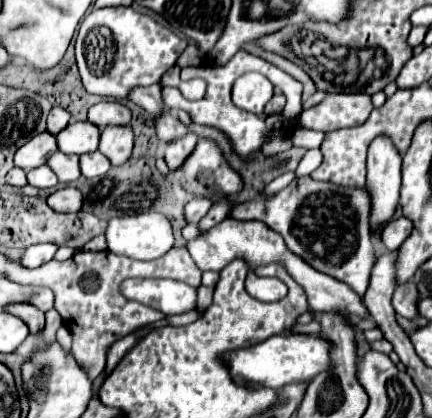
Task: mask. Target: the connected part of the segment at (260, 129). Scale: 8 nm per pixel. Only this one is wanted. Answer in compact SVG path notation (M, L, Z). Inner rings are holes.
M244 50L236 52L224 66L216 66L212 60L204 60L204 64L200 64L200 66L186 66L186 68L182 68L182 72L180 72L180 78L182 78L182 80L190 80L190 78L202 78L202 80L206 80L206 84L208 84L206 96L204 96L202 100L190 102L190 100L186 100L186 98L180 94L178 88L164 88L164 90L162 90L164 106L168 106L170 110L178 110L178 108L186 110L196 124L208 124L208 126L220 128L222 132L226 132L226 134L230 136L230 140L232 140L232 144L234 144L234 150L236 150L238 154L248 154L248 152L260 148L260 146L266 142L268 130L266 130L266 126L264 126L262 120L258 120L254 114L246 114L244 110L236 108L234 102L232 102L232 98L230 98L232 84L236 82L236 78L240 78L240 76L246 74L246 72L260 72L260 74L264 74L276 88L280 86L280 90L284 92L284 96L286 96L286 100L288 100L288 102L286 102L286 114L284 114L284 116L286 116L288 120L298 118L298 114L300 114L300 110L302 110L302 104L300 104L302 84L300 84L296 78L292 78L290 74L286 74L284 70L280 70L278 66L266 62L266 60L260 58L260 56L254 56L254 54L250 54L250 52L244 52Z

